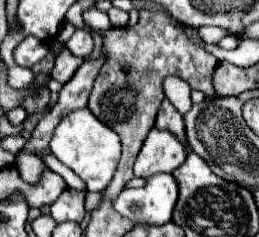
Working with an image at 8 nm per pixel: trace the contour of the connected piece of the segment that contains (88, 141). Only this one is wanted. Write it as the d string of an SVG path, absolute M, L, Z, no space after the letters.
M82 108L82 110L70 112L56 126L54 136L50 140L50 152L86 182L88 192L100 192L110 184L118 168L122 146L120 146L120 136L112 132L112 128L106 128L106 124L102 124L96 116L92 116L88 108Z

